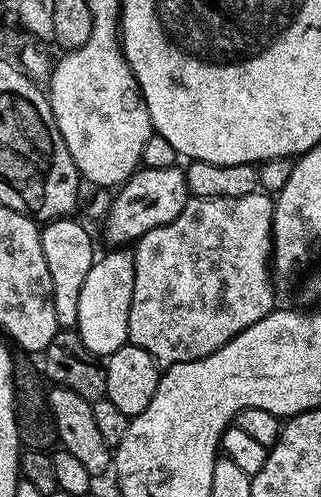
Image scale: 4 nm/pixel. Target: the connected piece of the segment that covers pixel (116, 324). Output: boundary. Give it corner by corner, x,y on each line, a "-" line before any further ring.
114,248
94,260
79,295
79,317
76,331
89,352
99,359
124,347
129,340
131,297
134,295
135,265
130,248

